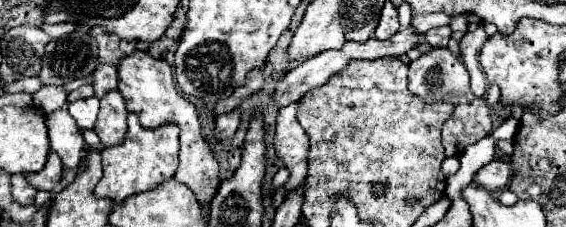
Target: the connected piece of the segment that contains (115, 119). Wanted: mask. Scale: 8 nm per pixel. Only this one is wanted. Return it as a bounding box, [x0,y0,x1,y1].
[94,91,126,147]

